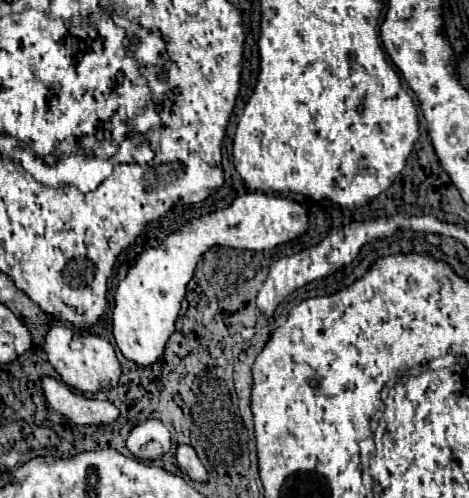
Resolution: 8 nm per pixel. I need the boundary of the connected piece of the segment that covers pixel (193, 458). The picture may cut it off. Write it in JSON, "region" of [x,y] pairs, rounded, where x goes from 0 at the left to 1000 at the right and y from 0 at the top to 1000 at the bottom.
{"region":[[[382,892],[377,896],[377,908],[373,908],[373,920],[382,928],[382,940],[390,948],[399,948],[399,956],[407,964],[420,964],[420,968],[441,968],[441,944],[437,936],[429,932],[429,924],[420,920],[416,904],[399,892]]]}

